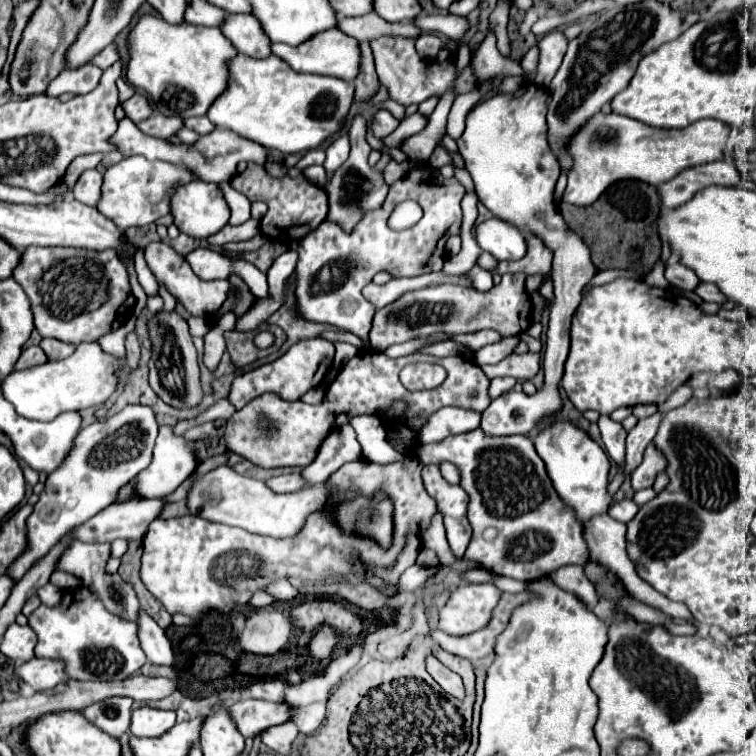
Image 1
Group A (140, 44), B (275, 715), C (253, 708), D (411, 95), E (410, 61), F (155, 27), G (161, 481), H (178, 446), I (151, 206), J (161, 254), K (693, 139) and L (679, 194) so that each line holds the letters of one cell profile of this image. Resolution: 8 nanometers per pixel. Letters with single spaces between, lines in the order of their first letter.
A F
B C
D E
G H
I
J
K
L

